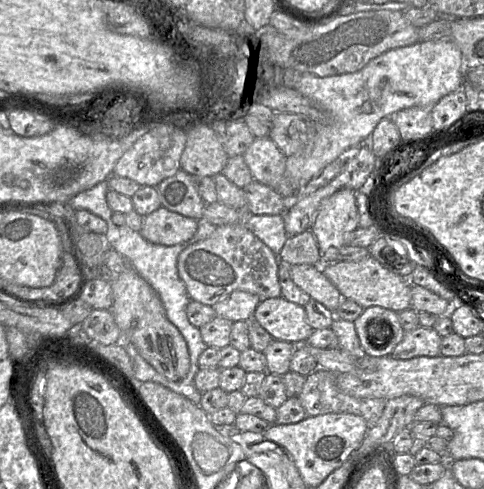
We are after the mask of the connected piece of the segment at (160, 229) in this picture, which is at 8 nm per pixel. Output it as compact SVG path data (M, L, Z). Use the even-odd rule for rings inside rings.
M160 207L144 216L140 234L149 242L173 246L191 239L197 232L199 221Z

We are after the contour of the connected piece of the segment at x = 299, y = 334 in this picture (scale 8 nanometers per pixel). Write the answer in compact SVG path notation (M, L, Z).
M285 298L261 299L252 319L263 327L273 338L301 345L313 332L303 306Z

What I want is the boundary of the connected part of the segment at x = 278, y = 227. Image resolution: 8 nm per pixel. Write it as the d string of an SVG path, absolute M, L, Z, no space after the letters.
M248 215L245 221L246 226L250 229L262 242L264 242L277 256L280 254L288 235L285 230L283 215Z

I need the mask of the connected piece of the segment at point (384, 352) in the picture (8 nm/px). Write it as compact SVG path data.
M372 306L353 322L362 349L372 357L389 356L404 336L398 312Z

